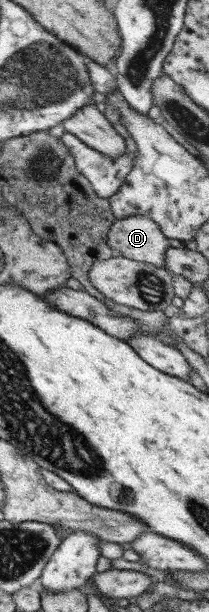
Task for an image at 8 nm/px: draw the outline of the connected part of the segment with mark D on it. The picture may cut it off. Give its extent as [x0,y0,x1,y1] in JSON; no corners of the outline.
[106,216,169,267]

